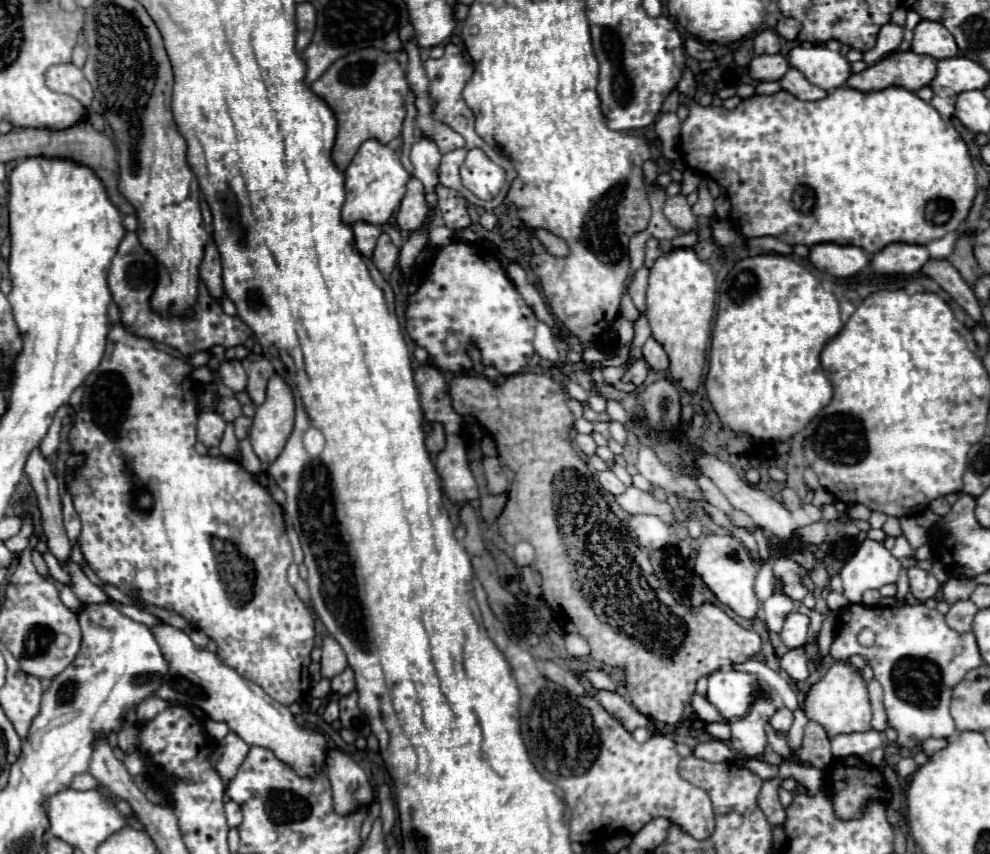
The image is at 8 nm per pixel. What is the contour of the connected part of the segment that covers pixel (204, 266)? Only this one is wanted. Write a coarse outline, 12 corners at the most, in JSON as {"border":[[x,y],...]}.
{"border":[[213,241],[205,247],[201,281],[221,303],[219,251]]}

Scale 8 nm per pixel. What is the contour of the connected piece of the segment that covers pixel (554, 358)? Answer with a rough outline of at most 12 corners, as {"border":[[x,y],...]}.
{"border":[[537,323],[533,347],[543,359],[561,365],[551,329]]}

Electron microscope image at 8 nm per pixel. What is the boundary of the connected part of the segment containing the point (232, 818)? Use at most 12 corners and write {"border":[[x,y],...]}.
{"border":[[235,801],[225,803],[227,823],[241,825],[241,809]]}

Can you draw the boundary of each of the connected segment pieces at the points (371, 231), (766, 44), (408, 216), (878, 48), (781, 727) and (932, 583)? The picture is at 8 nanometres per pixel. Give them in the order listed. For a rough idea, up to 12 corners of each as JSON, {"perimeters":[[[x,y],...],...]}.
{"perimeters":[[[355,223],[355,247],[371,257],[381,227]],[[775,29],[755,37],[755,53],[779,53],[781,43]],[[411,177],[397,211],[397,225],[415,231],[429,215],[425,191]],[[883,25],[877,45],[863,53],[867,65],[883,55],[897,51],[903,39],[903,27]],[[787,707],[773,715],[773,731],[787,733],[793,713]],[[919,567],[907,569],[909,589],[919,601],[935,597],[939,581]]]}

